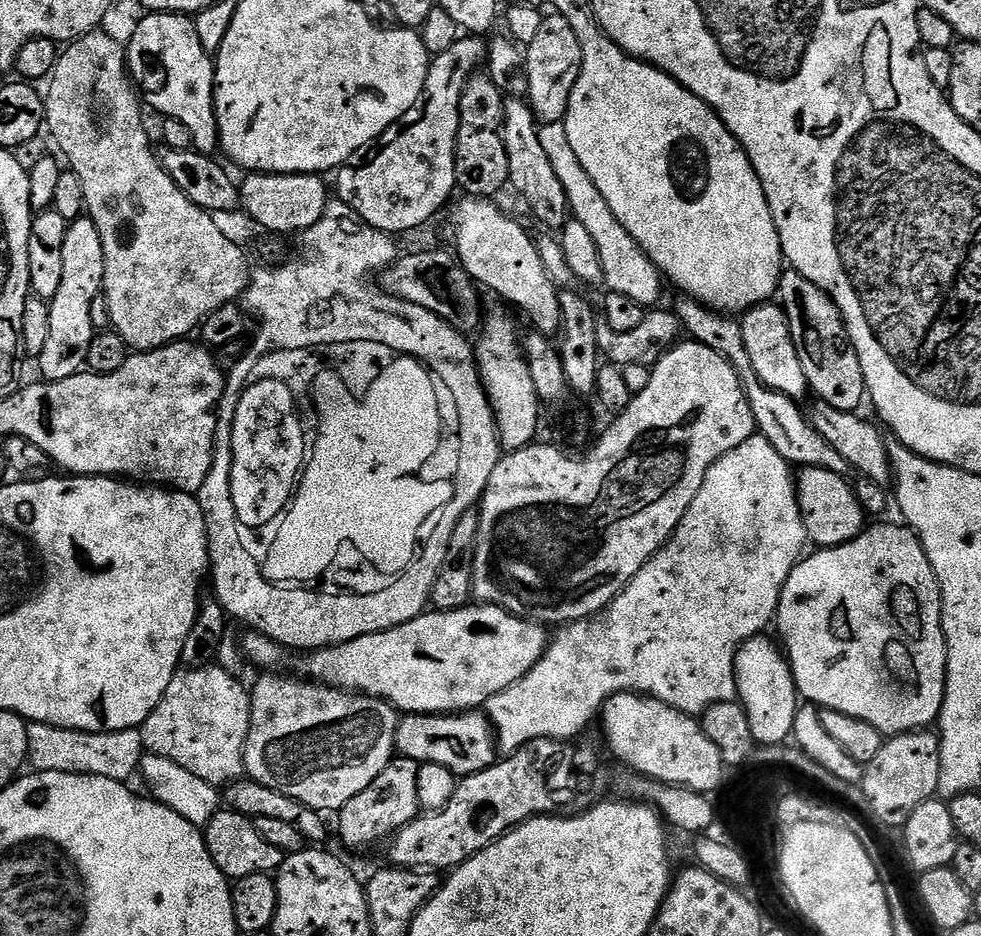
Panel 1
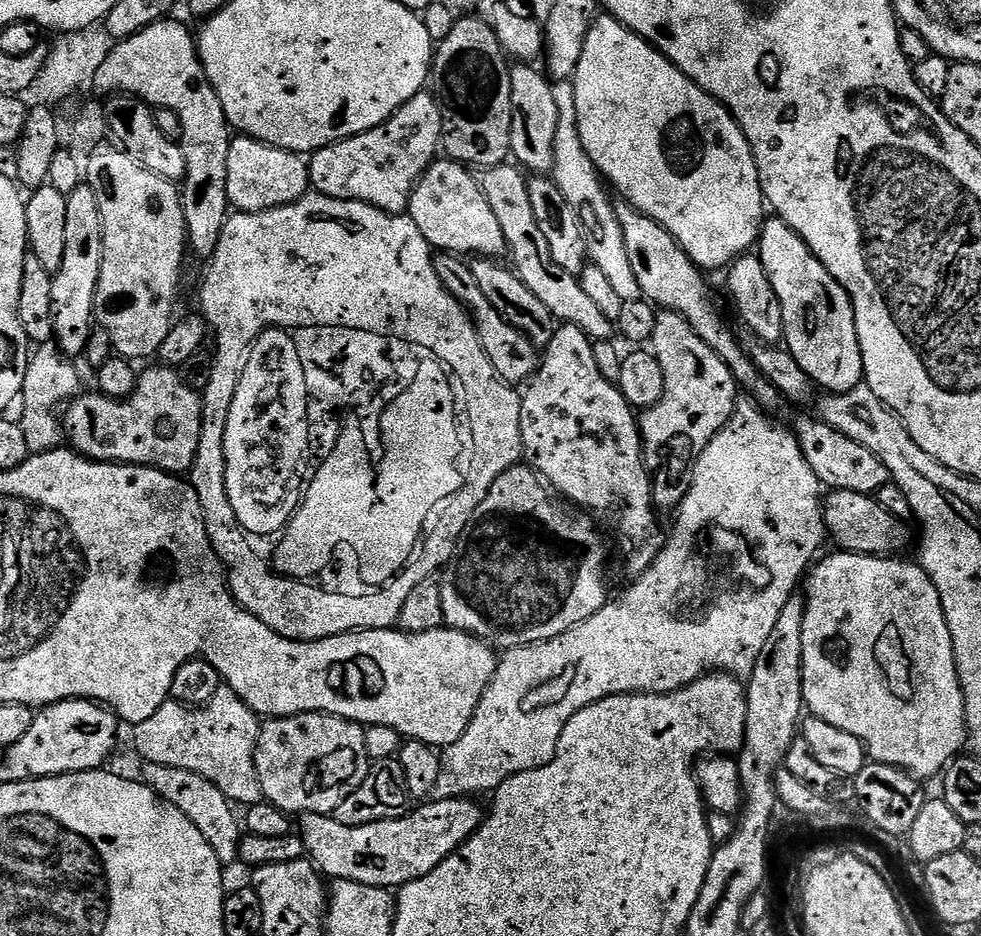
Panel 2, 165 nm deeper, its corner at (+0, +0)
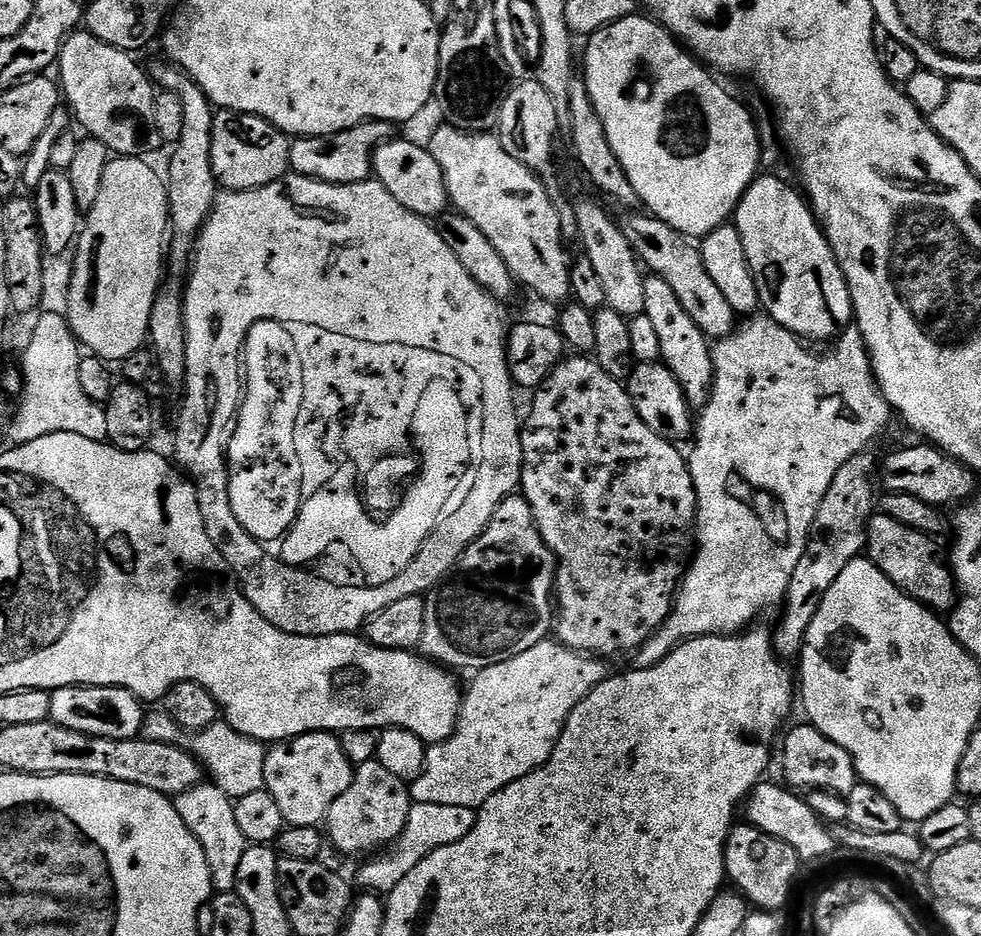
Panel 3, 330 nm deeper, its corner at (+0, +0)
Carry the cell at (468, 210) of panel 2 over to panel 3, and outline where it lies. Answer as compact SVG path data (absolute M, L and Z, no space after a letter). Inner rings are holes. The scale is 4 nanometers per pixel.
M389 138L372 152L372 170L379 180L406 210L425 218L439 218L449 211L450 201L444 185L442 166L434 162L434 154L423 143L415 144L412 140Z

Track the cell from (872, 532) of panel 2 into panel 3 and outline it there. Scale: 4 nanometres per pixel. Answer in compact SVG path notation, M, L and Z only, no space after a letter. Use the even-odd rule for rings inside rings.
M876 514L868 521L867 559L872 560L874 566L878 566L878 570L882 570L882 574L886 574L886 578L890 578L890 582L894 582L907 596L914 598L919 604L925 604L937 614L948 614L956 606L956 578L946 559L945 549L943 552L936 544L939 543L933 537L918 530L910 530L910 526L902 526L902 522L894 522L894 518L889 516Z

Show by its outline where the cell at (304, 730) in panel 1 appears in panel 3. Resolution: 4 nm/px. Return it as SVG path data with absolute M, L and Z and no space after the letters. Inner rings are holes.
M307 732L292 740L273 743L267 749L264 787L278 802L285 825L315 828L327 817L342 790L350 786L353 771L354 765L346 758L339 735Z

